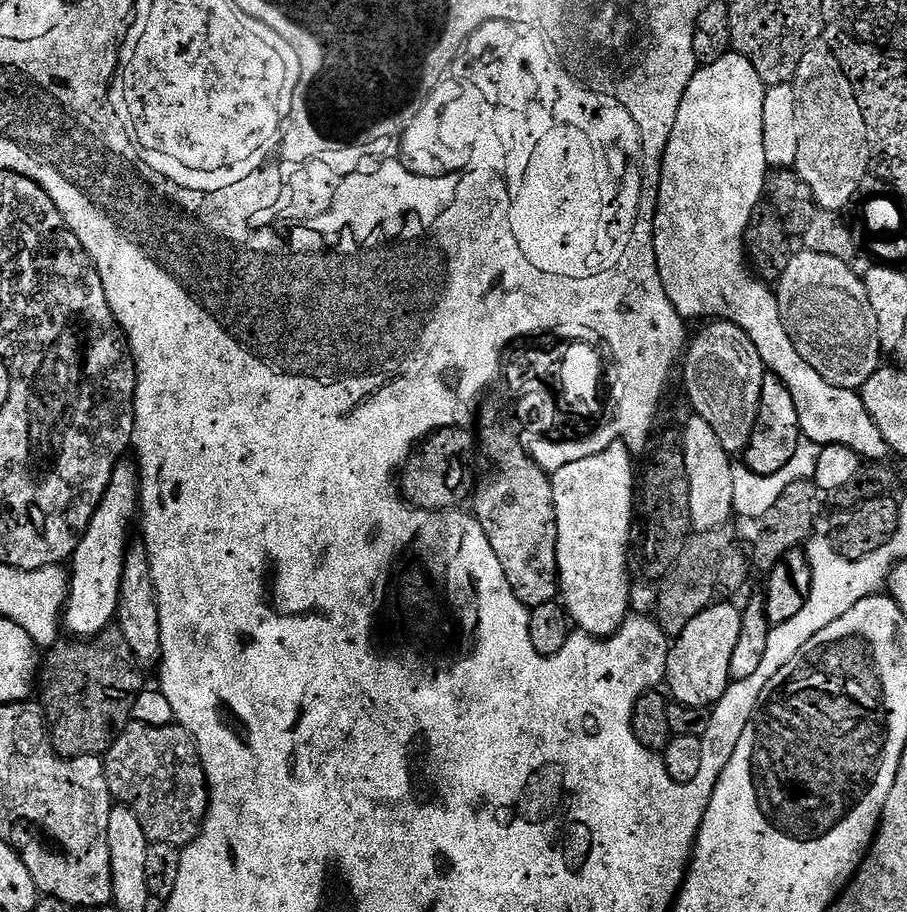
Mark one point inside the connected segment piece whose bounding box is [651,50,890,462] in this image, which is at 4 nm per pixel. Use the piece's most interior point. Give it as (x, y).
(714, 169)

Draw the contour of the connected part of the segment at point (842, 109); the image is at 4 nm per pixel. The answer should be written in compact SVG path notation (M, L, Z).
M807 48L791 86L794 98L798 98L796 114L800 127L794 171L806 182L813 200L823 211L843 213L844 207L857 199L860 183L870 172L870 164L864 160L864 146L870 137L841 57L828 48Z

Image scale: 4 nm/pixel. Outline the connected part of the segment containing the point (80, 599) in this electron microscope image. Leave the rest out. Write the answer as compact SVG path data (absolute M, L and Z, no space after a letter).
M121 462L117 464L110 478L110 486L94 514L90 518L90 526L84 531L84 537L76 553L70 561L70 583L68 585L68 602L62 613L62 624L76 638L91 638L104 631L115 621L116 612L120 609L120 587L122 586L122 566L124 554L128 551L130 537L128 531L132 528L132 519L137 519L140 502L140 486L138 483L138 468L135 463Z

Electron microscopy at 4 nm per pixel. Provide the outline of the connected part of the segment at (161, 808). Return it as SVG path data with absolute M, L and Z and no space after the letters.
M135 722L127 724L120 737L109 746L103 761L106 782L112 791L113 801L138 814L138 822L142 822L142 830L146 830L151 843L173 844L176 848L183 849L200 835L200 828L208 816L208 775L204 772L196 742L185 728L175 723L164 726Z

